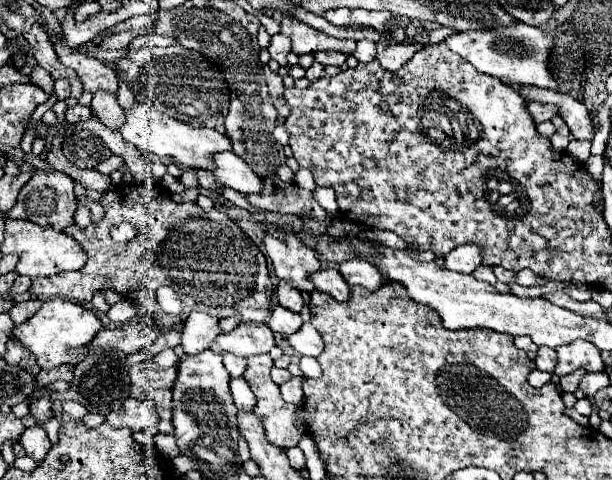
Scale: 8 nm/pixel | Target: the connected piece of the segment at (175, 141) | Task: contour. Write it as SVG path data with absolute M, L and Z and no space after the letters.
M133 102L129 110L123 110L123 114L125 114L125 124L119 128L119 134L123 136L125 142L133 144L139 152L153 152L155 156L161 156L161 158L167 156L179 166L207 170L213 166L209 158L213 152L231 150L229 138L225 134L219 134L217 130L211 130L211 128L193 128L185 122L163 116L163 112L155 110L153 106Z

